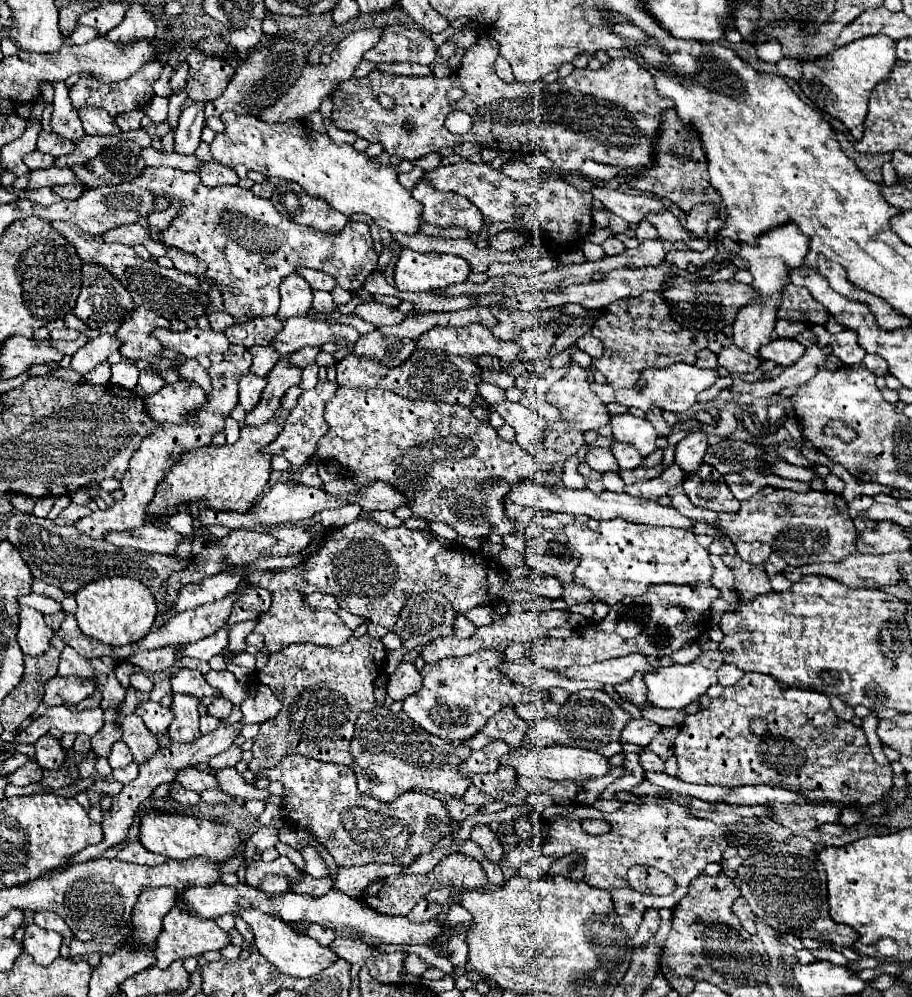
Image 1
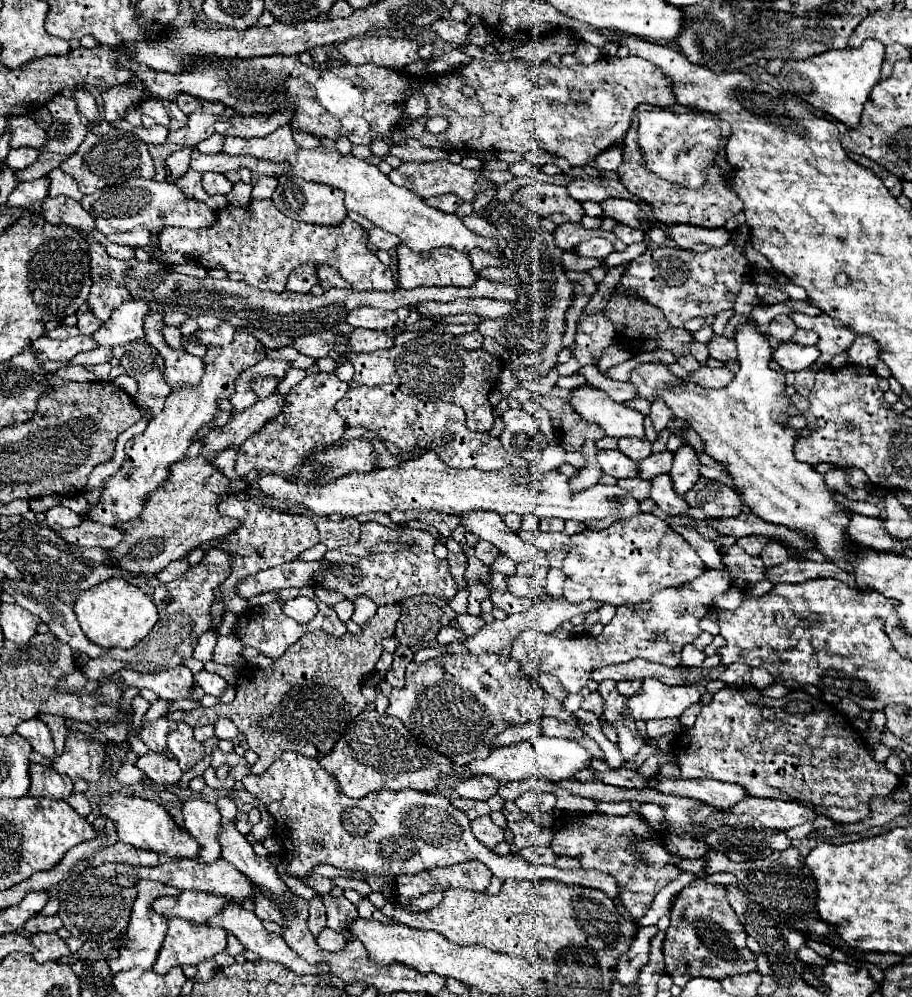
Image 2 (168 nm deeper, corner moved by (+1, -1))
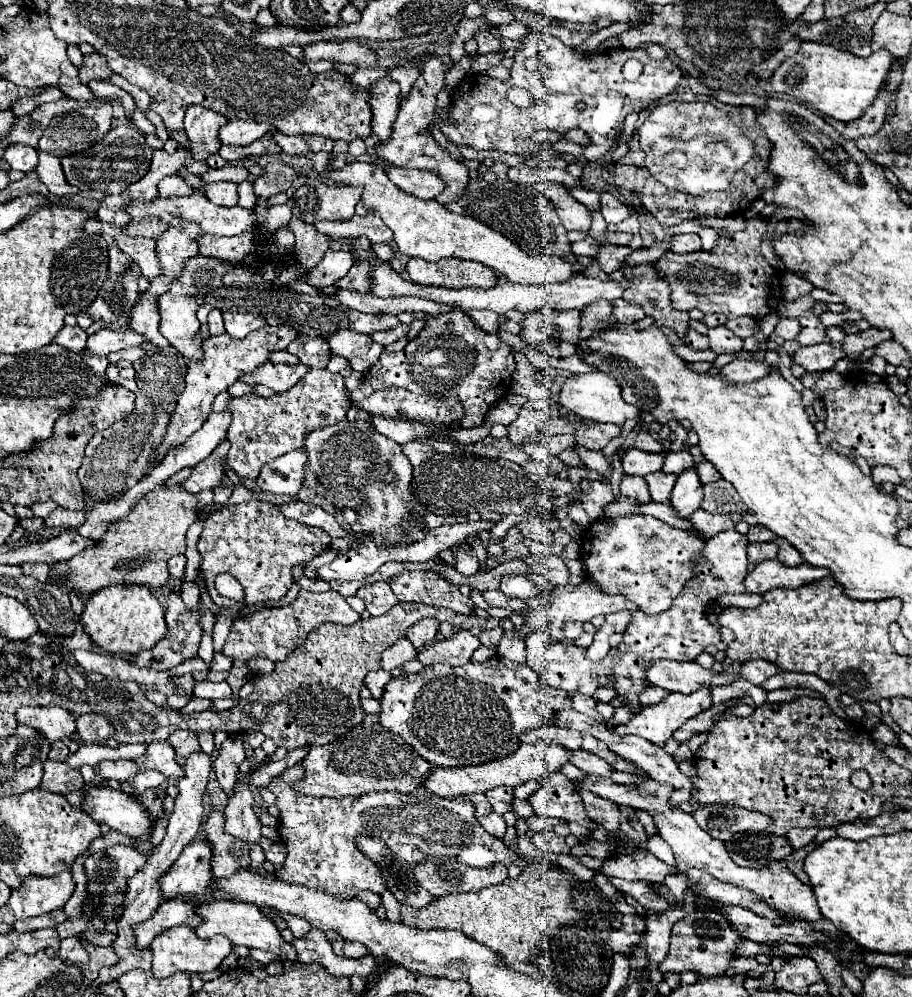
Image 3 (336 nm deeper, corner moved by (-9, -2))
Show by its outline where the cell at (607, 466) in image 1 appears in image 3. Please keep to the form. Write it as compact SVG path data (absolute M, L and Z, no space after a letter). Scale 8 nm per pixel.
M633 448L623 456L623 470L629 476L647 476L649 472L661 470L663 460L665 460L663 454L649 454Z

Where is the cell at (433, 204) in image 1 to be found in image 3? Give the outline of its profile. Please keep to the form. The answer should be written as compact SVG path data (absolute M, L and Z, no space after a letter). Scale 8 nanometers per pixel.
M433 56L425 62L423 66L423 74L415 80L411 92L399 102L399 112L397 112L397 118L393 122L393 132L389 136L389 140L385 142L377 142L375 146L375 154L387 162L391 162L393 166L399 166L399 168L423 168L423 170L431 170L433 174L441 176L441 180L445 182L445 188L443 192L435 198L439 204L447 204L447 202L453 202L463 190L465 190L465 184L469 180L469 170L467 166L463 166L461 162L457 162L445 148L441 148L429 126L435 118L435 106L437 106L437 92L443 88L445 84L445 72L443 72L443 62L441 58Z

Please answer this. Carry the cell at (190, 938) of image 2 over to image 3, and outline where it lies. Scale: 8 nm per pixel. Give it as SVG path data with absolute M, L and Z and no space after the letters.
M175 926L169 928L167 932L159 934L153 942L151 942L151 952L153 952L153 976L155 978L167 978L175 972L211 972L215 968L219 968L221 960L231 952L231 942L225 936L213 936L213 938L199 938L195 934L193 928L189 926Z

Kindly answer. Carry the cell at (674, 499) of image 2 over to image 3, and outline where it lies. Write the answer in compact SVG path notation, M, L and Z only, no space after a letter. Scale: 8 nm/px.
M653 472L649 476L645 476L651 498L655 502L667 502L673 490L673 484L677 480L677 474L667 474L667 472Z

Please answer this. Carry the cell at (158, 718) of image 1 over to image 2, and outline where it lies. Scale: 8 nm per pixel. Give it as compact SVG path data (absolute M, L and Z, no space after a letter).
M159 717L155 721L147 721L141 731L139 731L139 737L143 739L143 743L155 751L155 753L161 753L165 747L167 747L167 735L171 731L175 731L177 723L171 723L171 719L167 717Z

